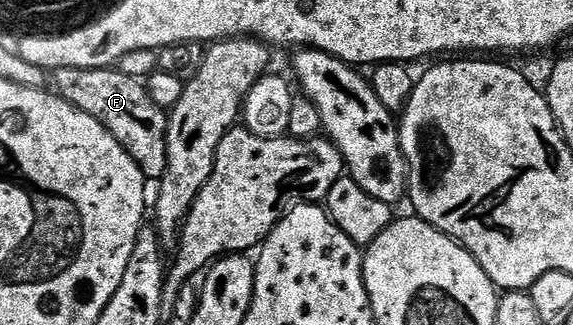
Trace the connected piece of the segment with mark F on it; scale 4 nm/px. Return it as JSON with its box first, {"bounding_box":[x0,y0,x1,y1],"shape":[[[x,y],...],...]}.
{"bounding_box":[53,67,168,181],"shape":[[[118,67],[109,68],[57,68],[53,72],[54,91],[65,102],[80,108],[85,114],[97,118],[121,142],[121,146],[137,162],[148,181],[163,179],[167,169],[168,113],[153,98],[149,98],[147,85],[129,74],[121,74]]]}

